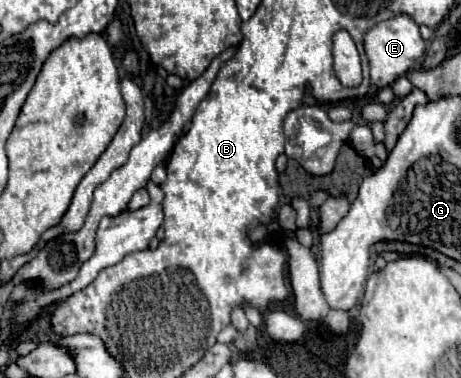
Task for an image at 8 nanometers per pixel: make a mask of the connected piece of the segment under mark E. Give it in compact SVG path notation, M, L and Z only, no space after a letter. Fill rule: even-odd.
M395 16L375 24L365 32L365 54L371 66L371 84L375 84L377 88L387 88L423 60L425 42L419 34L419 26L409 16Z

